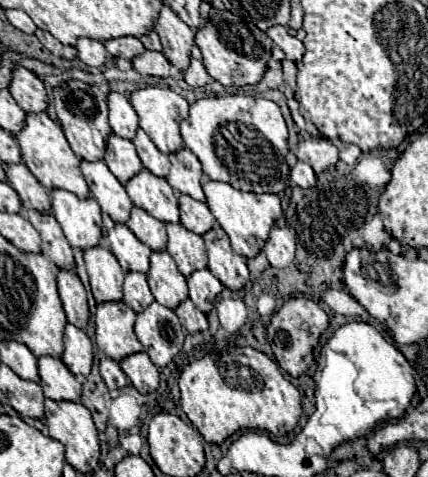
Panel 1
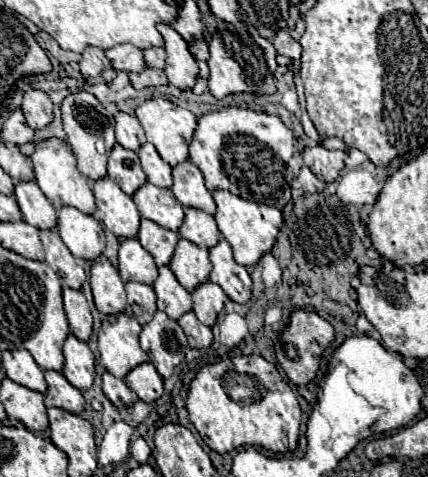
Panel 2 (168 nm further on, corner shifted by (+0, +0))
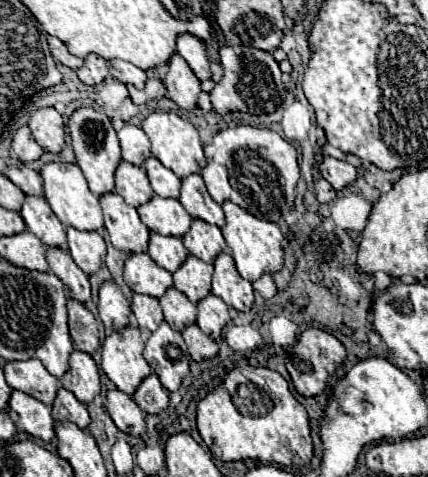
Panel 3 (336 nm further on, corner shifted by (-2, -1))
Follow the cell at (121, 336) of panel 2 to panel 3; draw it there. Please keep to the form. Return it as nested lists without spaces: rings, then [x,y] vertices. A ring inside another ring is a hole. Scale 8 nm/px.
[[[133,326],[111,332],[103,342],[101,368],[125,394],[133,394],[141,380],[151,374],[151,368],[143,358],[143,344],[141,330]]]

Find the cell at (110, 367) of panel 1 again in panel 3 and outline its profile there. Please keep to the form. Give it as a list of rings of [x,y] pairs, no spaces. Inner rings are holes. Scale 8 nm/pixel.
[[[117,388],[107,390],[107,412],[119,430],[139,436],[145,432],[145,412],[133,402],[133,398]]]

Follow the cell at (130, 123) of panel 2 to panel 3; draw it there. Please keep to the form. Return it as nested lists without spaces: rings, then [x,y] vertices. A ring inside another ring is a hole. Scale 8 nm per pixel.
[[[125,124],[119,132],[119,142],[121,142],[121,152],[123,152],[123,158],[131,164],[137,164],[137,166],[143,166],[143,162],[151,156],[151,150],[149,150],[149,138],[147,134],[133,126],[133,124]]]

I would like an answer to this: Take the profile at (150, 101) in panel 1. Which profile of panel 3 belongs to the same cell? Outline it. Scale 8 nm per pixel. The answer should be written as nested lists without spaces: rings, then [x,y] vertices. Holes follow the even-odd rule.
[[[151,112],[143,120],[141,128],[151,140],[151,154],[155,158],[159,158],[161,164],[167,166],[169,170],[173,170],[179,178],[185,178],[185,176],[189,176],[193,172],[201,172],[201,168],[205,166],[203,144],[201,144],[199,132],[189,120],[183,120],[175,112]]]

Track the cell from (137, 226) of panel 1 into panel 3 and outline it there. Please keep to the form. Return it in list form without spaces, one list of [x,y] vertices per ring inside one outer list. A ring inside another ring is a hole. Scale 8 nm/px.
[[[151,232],[151,236],[149,236],[149,250],[147,250],[147,254],[161,268],[165,268],[169,272],[175,272],[185,262],[185,258],[189,256],[189,252],[183,246],[181,238],[163,236],[163,234],[155,234],[155,232]]]

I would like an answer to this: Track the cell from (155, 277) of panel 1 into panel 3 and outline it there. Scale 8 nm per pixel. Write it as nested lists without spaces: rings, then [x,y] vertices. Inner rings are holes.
[[[173,286],[165,290],[165,294],[159,298],[159,304],[163,308],[167,324],[173,330],[181,330],[195,322],[197,306],[185,294],[179,294],[179,290],[175,290]]]

